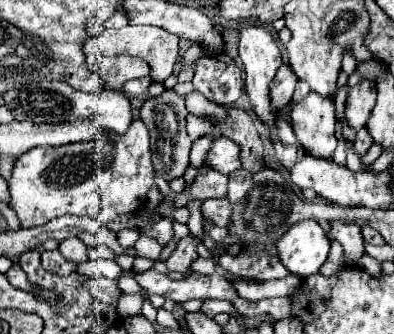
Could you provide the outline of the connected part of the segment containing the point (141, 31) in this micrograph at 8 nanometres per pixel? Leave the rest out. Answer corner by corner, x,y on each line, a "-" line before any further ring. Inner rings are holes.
127,25
121,29
109,29
103,35
97,35
87,41
85,45
85,58
87,67
105,79
102,58
119,56
121,53
133,55
145,59
151,67
151,79
153,81
163,81
173,73
173,65
179,61
179,37
173,33
167,33
161,27
145,27
145,25
-
95,55
98,55
98,62
95,62
-
100,56
100,57
99,57

